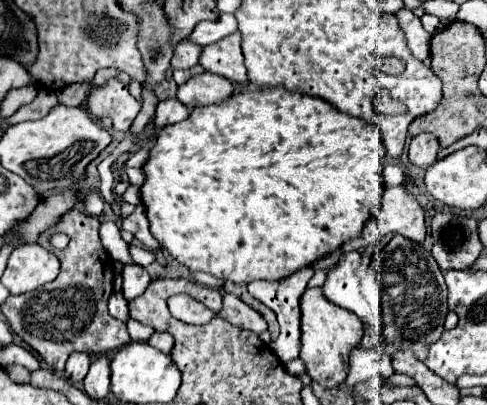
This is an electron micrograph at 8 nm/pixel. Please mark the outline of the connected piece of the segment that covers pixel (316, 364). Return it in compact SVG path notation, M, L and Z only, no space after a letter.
M306 289L306 293L302 295L302 349L300 349L300 359L306 363L308 367L308 375L324 385L326 389L334 389L338 387L340 383L344 383L346 375L348 375L348 363L350 363L350 351L360 343L362 335L364 335L364 327L362 327L362 321L350 313L348 309L342 309L334 303L330 303L324 295L322 295L322 289Z

